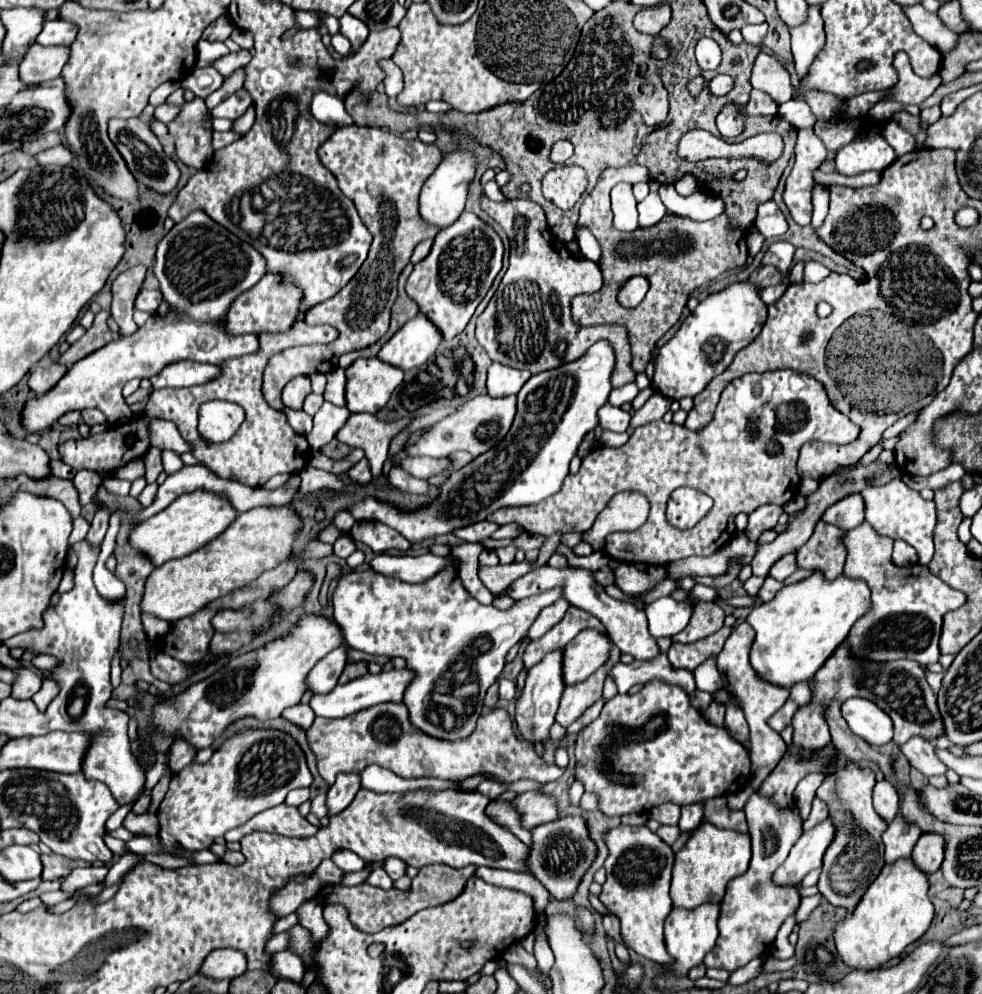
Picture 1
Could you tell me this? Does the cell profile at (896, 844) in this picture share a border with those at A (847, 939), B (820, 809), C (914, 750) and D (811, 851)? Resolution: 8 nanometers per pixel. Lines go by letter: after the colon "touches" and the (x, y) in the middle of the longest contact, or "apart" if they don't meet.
A: touches (898, 858)
B: apart
C: apart
D: apart

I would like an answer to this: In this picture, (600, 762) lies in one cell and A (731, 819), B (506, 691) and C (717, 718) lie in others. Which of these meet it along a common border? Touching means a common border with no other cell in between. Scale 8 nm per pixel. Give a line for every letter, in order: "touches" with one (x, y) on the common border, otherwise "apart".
A: touches (714, 796)
B: apart
C: touches (709, 722)

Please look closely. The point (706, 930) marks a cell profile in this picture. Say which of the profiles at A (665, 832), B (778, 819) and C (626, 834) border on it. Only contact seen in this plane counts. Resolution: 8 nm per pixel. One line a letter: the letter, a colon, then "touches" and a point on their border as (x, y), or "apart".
A: apart
B: touches (717, 936)
C: touches (664, 939)

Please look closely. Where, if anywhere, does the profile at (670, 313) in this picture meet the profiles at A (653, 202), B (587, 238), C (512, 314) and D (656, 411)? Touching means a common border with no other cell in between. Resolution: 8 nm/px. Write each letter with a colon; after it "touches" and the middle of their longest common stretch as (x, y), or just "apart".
A: touches (654, 224)
B: touches (596, 240)
C: touches (603, 323)
D: apart

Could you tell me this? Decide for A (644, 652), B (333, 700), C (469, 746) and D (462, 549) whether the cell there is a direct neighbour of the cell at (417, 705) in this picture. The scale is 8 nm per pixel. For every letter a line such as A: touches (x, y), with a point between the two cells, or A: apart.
A: touches (543, 592)
B: touches (408, 683)
C: touches (434, 737)
D: touches (469, 590)

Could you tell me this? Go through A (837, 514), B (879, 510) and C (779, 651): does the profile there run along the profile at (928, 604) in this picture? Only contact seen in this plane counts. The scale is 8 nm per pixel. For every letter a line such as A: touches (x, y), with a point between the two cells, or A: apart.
A: touches (856, 526)
B: touches (876, 531)
C: touches (870, 601)

